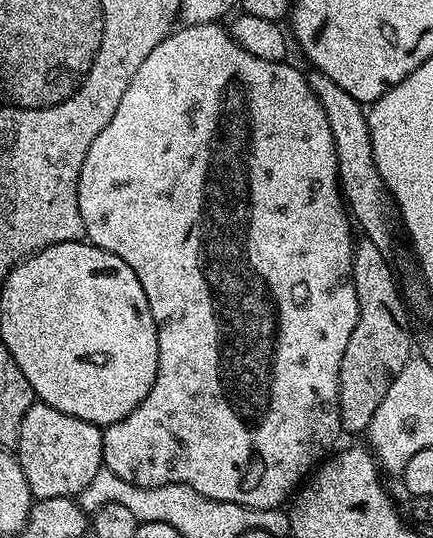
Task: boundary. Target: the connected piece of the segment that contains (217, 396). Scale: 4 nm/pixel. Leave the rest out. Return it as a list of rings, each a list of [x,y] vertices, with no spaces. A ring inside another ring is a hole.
[[[219,22],[188,24],[172,31],[170,36],[166,36],[155,47],[153,54],[149,54],[149,58],[145,58],[145,62],[141,62],[137,74],[133,74],[133,82],[129,82],[129,90],[125,90],[125,94],[121,98],[121,106],[117,106],[117,114],[113,114],[109,126],[105,126],[105,130],[101,130],[101,134],[97,134],[97,138],[93,138],[93,146],[89,146],[89,154],[85,154],[85,162],[81,166],[81,174],[79,175],[79,209],[81,210],[81,218],[85,222],[86,239],[109,254],[117,254],[117,258],[121,258],[121,262],[125,262],[125,266],[129,266],[129,270],[133,270],[133,274],[137,274],[137,282],[141,282],[141,290],[145,290],[149,310],[155,319],[157,338],[159,339],[157,374],[149,394],[123,420],[118,420],[116,424],[106,425],[103,434],[103,467],[111,470],[113,474],[117,474],[119,478],[123,478],[125,482],[132,483],[133,486],[157,487],[166,484],[184,484],[207,499],[233,502],[239,506],[278,508],[286,505],[292,499],[296,489],[308,479],[312,469],[332,451],[330,448],[334,446],[335,439],[341,436],[339,427],[341,354],[345,354],[345,345],[349,343],[349,334],[353,334],[353,326],[357,326],[359,321],[357,294],[351,273],[356,245],[356,241],[351,240],[353,220],[345,207],[345,199],[341,191],[338,156],[334,146],[333,132],[329,126],[329,118],[326,117],[325,110],[322,109],[322,102],[318,100],[317,94],[310,88],[306,75],[302,71],[299,73],[291,65],[291,62],[269,62],[265,58],[257,58],[253,54],[249,54],[231,37],[230,31]]]

